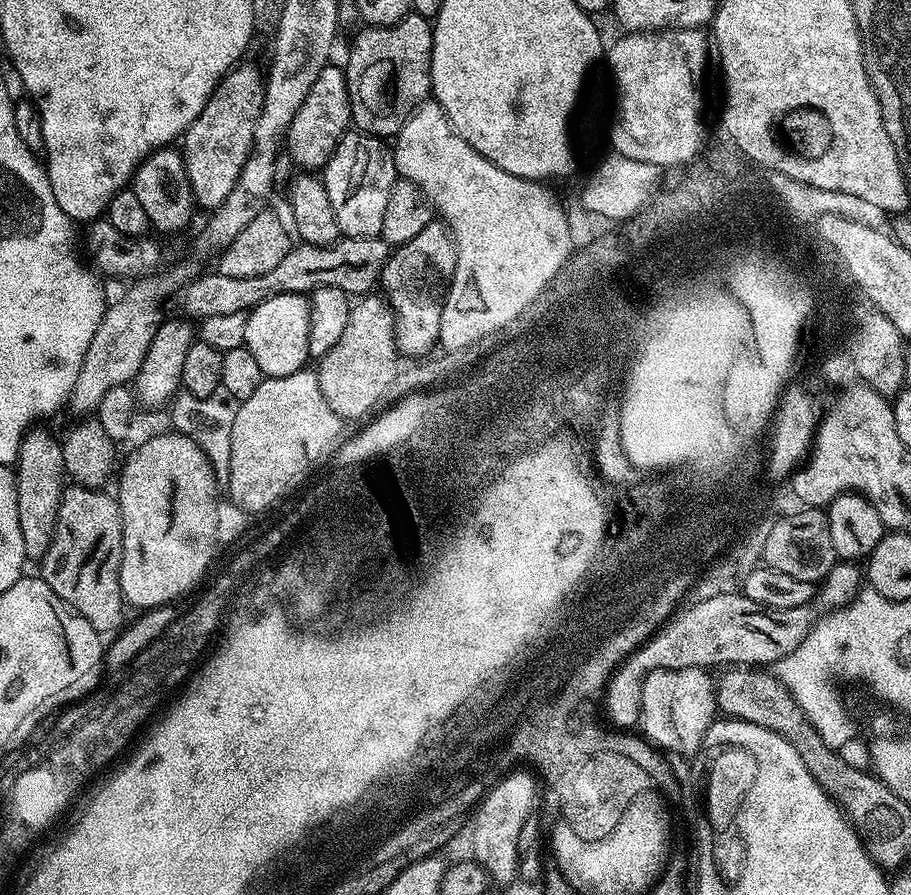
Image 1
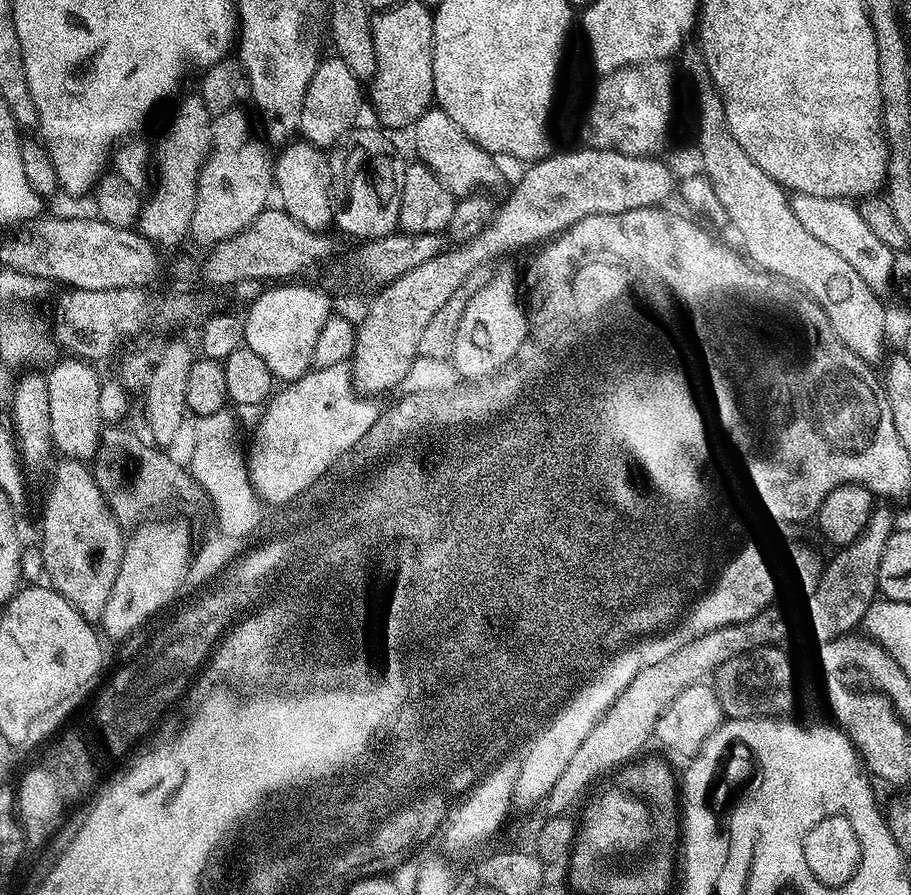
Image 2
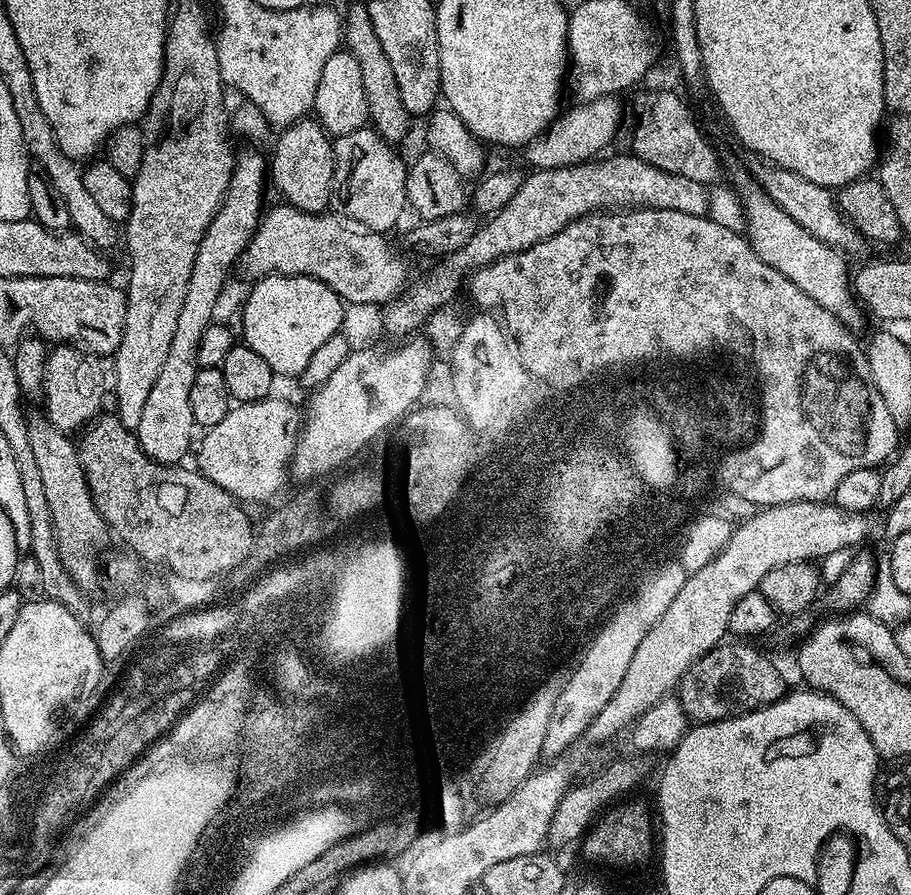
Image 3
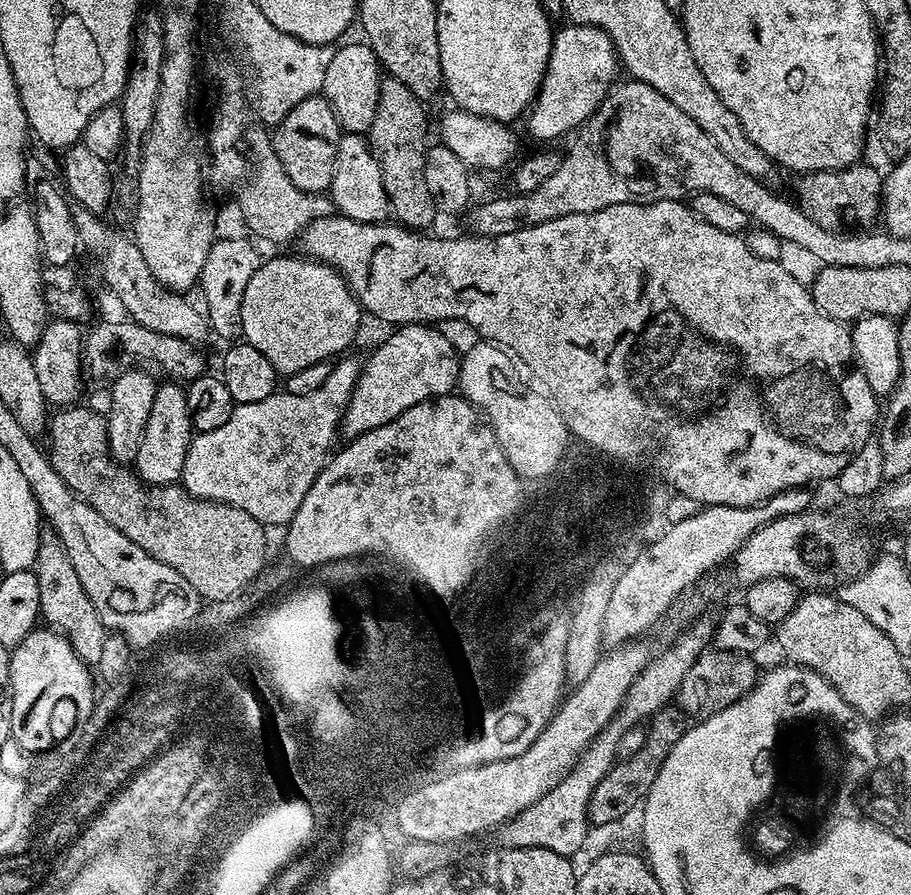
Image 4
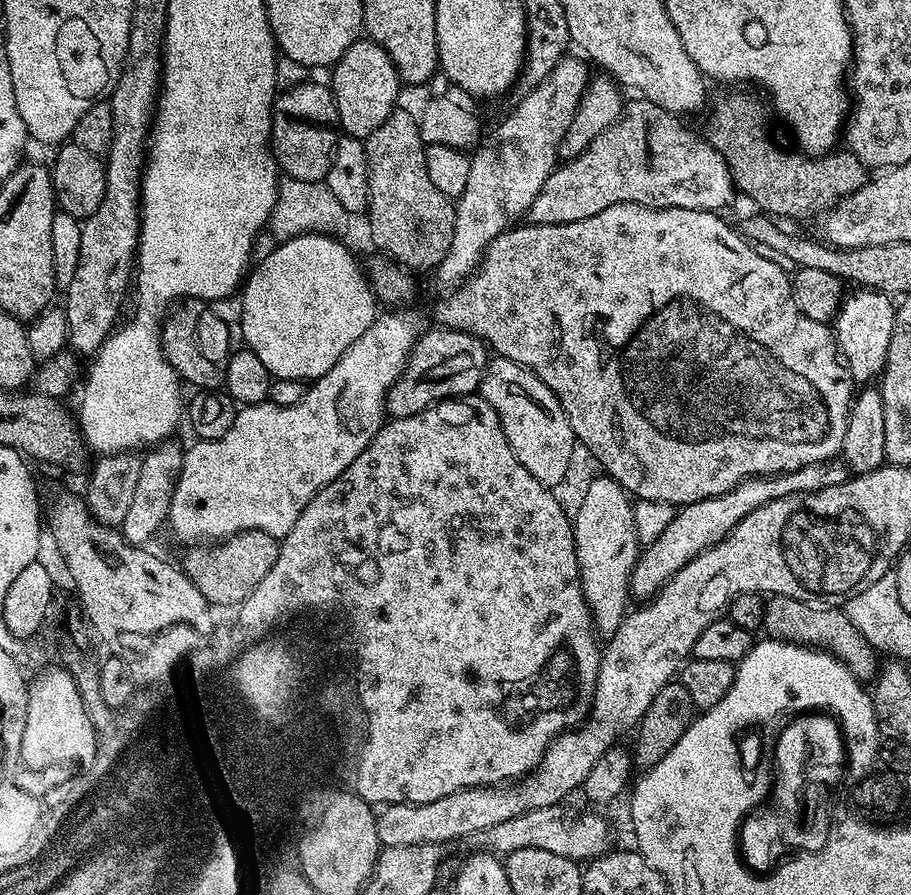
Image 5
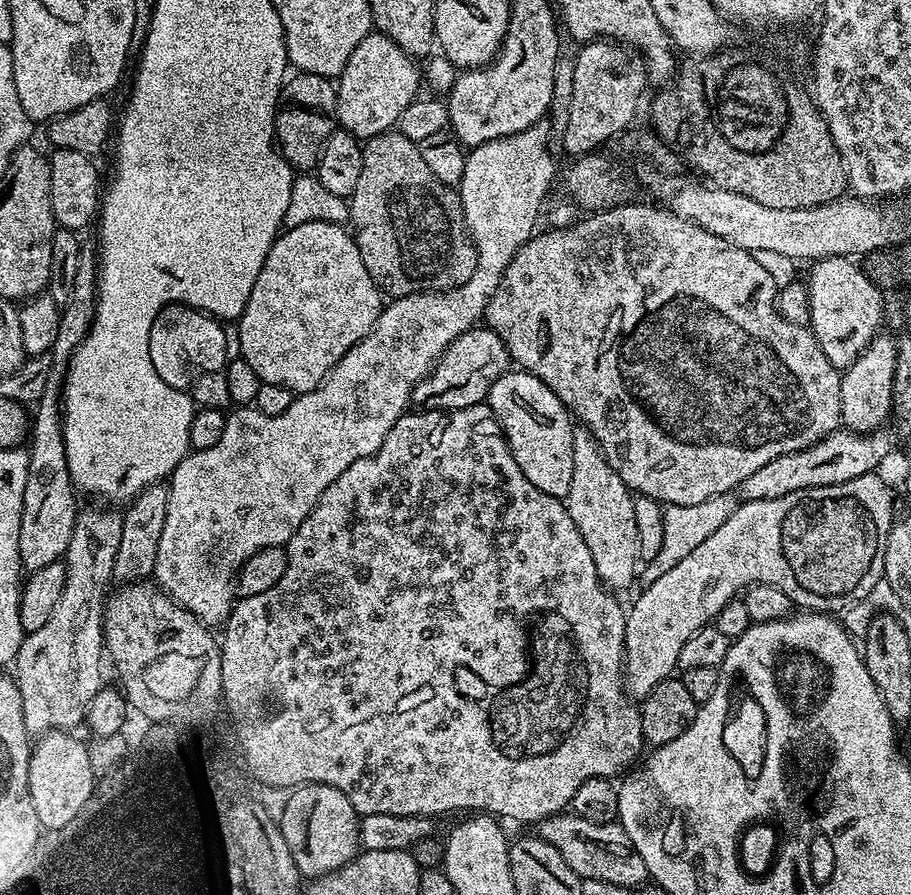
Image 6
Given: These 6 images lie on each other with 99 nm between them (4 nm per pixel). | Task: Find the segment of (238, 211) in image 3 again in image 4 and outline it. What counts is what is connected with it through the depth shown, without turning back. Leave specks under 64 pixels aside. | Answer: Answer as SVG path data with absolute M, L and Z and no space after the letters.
M164 382L156 389L154 406L150 406L150 418L146 418L146 434L142 434L142 446L134 461L136 474L149 486L174 484L183 477L186 454L194 435L187 391L179 383Z

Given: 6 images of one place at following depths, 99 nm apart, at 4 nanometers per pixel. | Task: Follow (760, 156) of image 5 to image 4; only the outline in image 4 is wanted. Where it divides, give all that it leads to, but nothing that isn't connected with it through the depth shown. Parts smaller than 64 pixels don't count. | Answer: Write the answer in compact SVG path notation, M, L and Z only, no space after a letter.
M857 162L851 164L848 168L838 168L831 172L806 172L799 177L796 188L800 191L798 203L800 209L807 216L814 218L818 226L826 226L826 230L835 228L843 229L847 226L852 230L868 230L873 227L872 224L881 219L882 216L882 193L884 190L884 176L872 164Z

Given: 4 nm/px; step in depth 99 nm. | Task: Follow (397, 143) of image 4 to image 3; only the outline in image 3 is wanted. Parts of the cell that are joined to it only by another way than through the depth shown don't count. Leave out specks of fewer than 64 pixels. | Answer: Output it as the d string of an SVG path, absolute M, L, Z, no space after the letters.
M363 3L356 4L343 17L342 44L347 52L358 58L358 66L362 66L362 86L366 90L368 103L368 119L371 127L379 132L383 140L397 142L408 132L410 117L408 111L400 104L398 82L394 82L394 70L390 66L390 58L386 58L386 50L382 50L382 42L378 42L378 34L374 34L374 26L370 22L370 14Z

